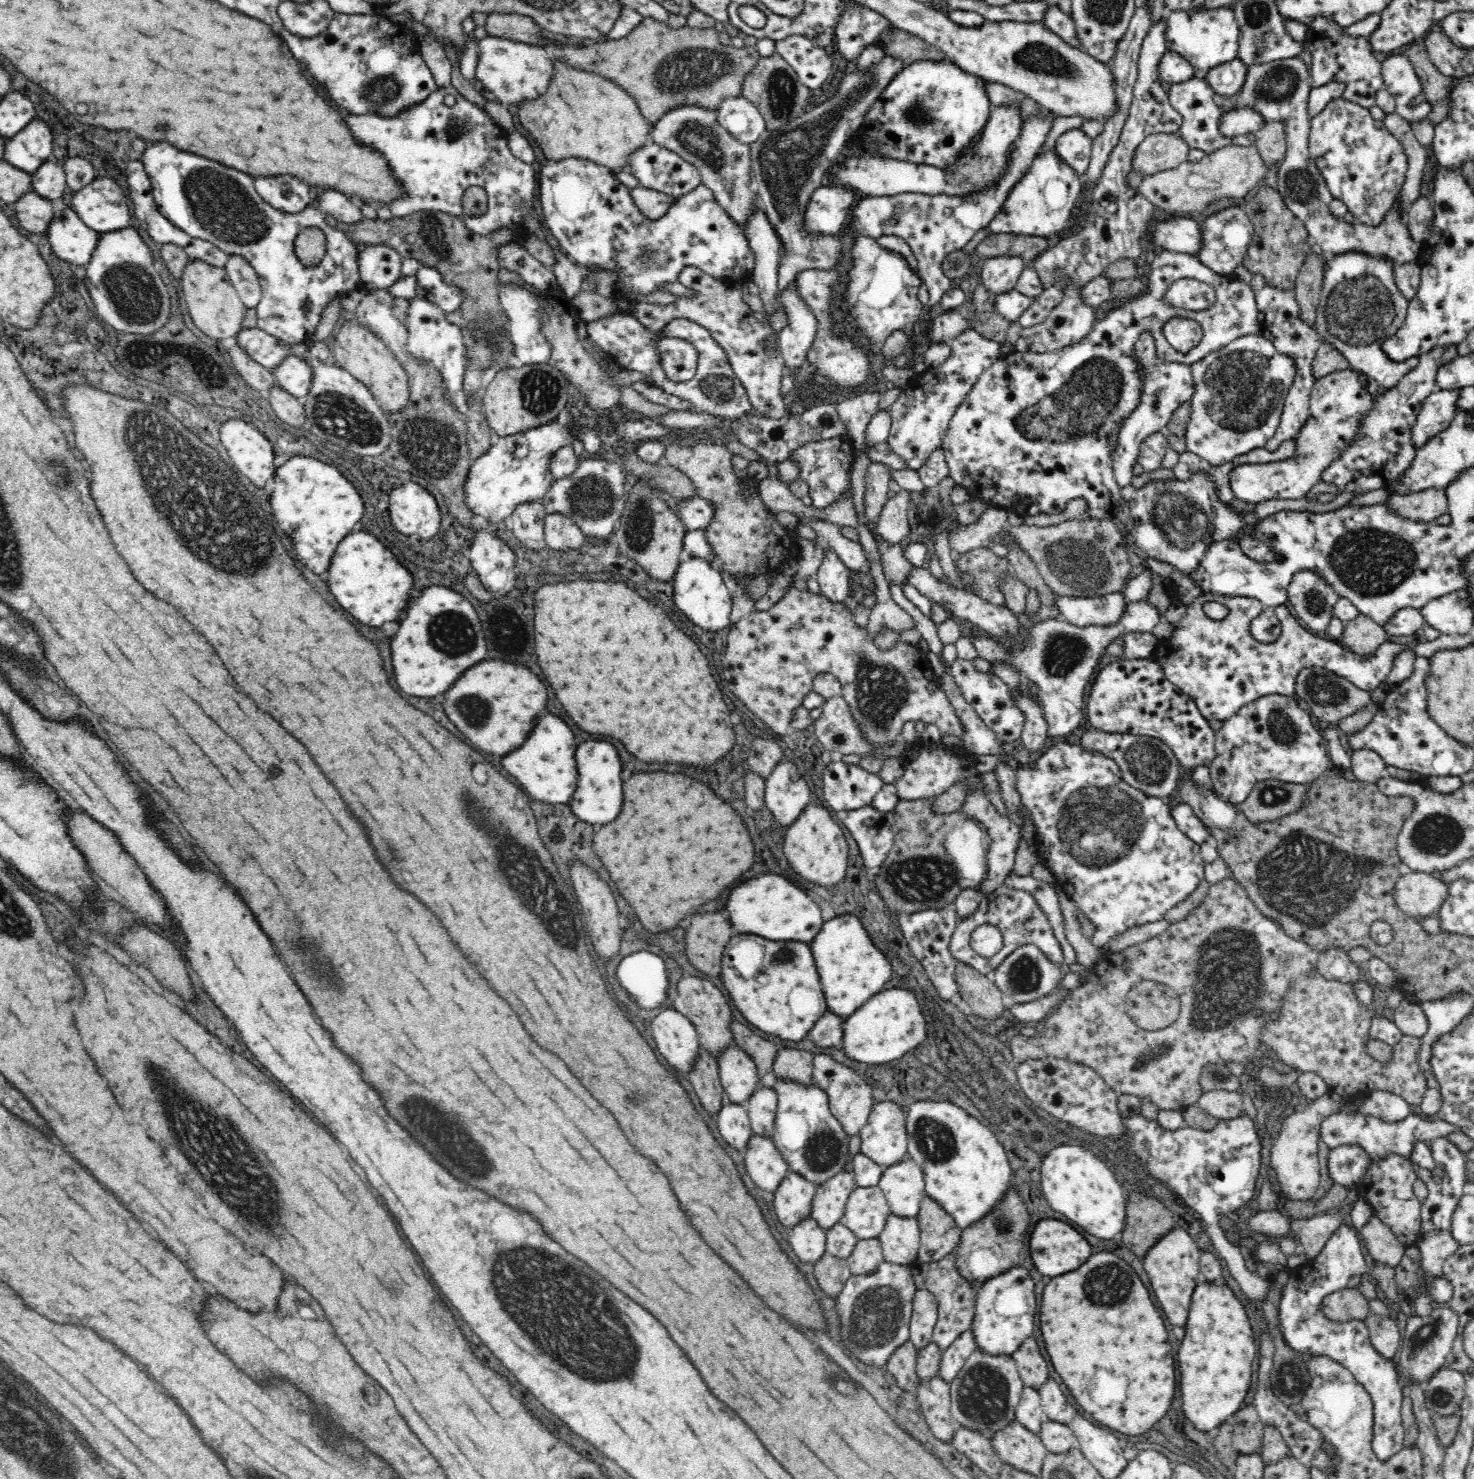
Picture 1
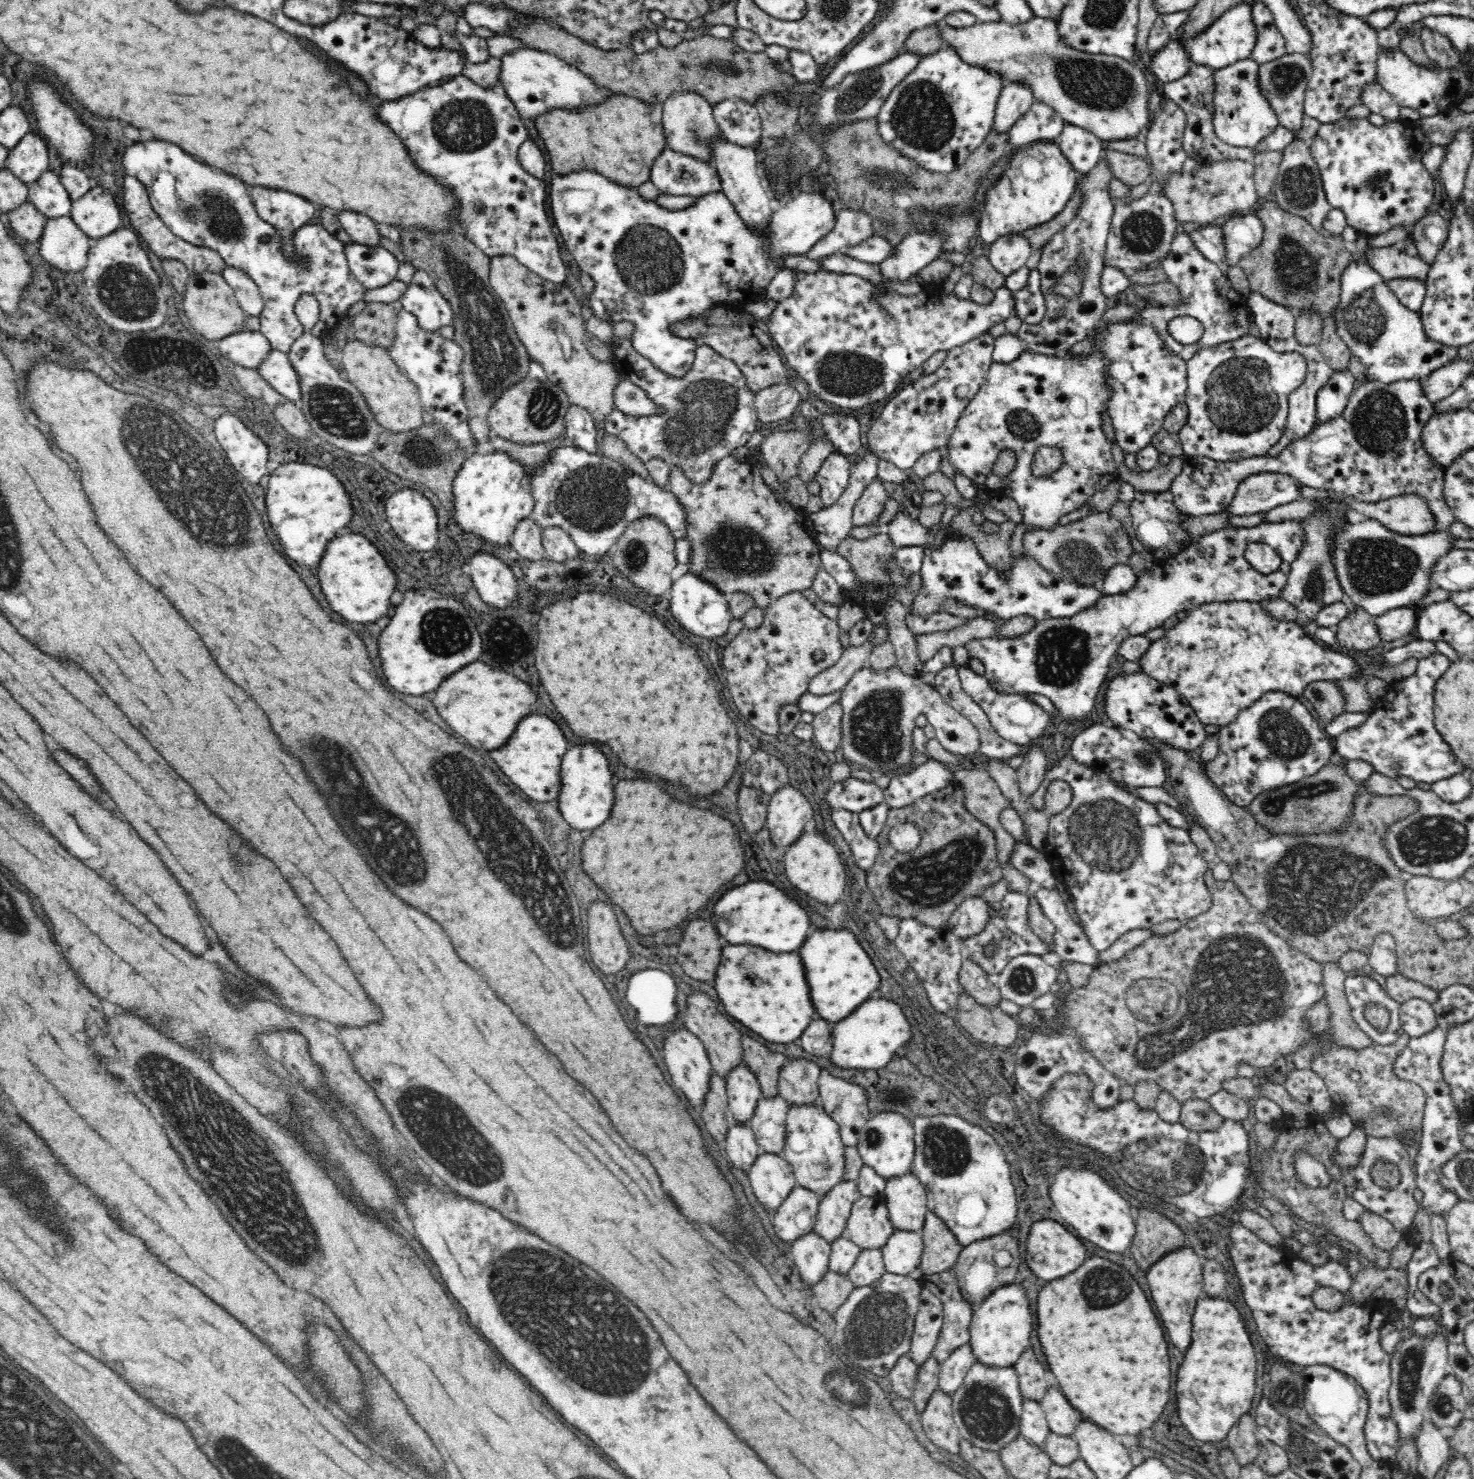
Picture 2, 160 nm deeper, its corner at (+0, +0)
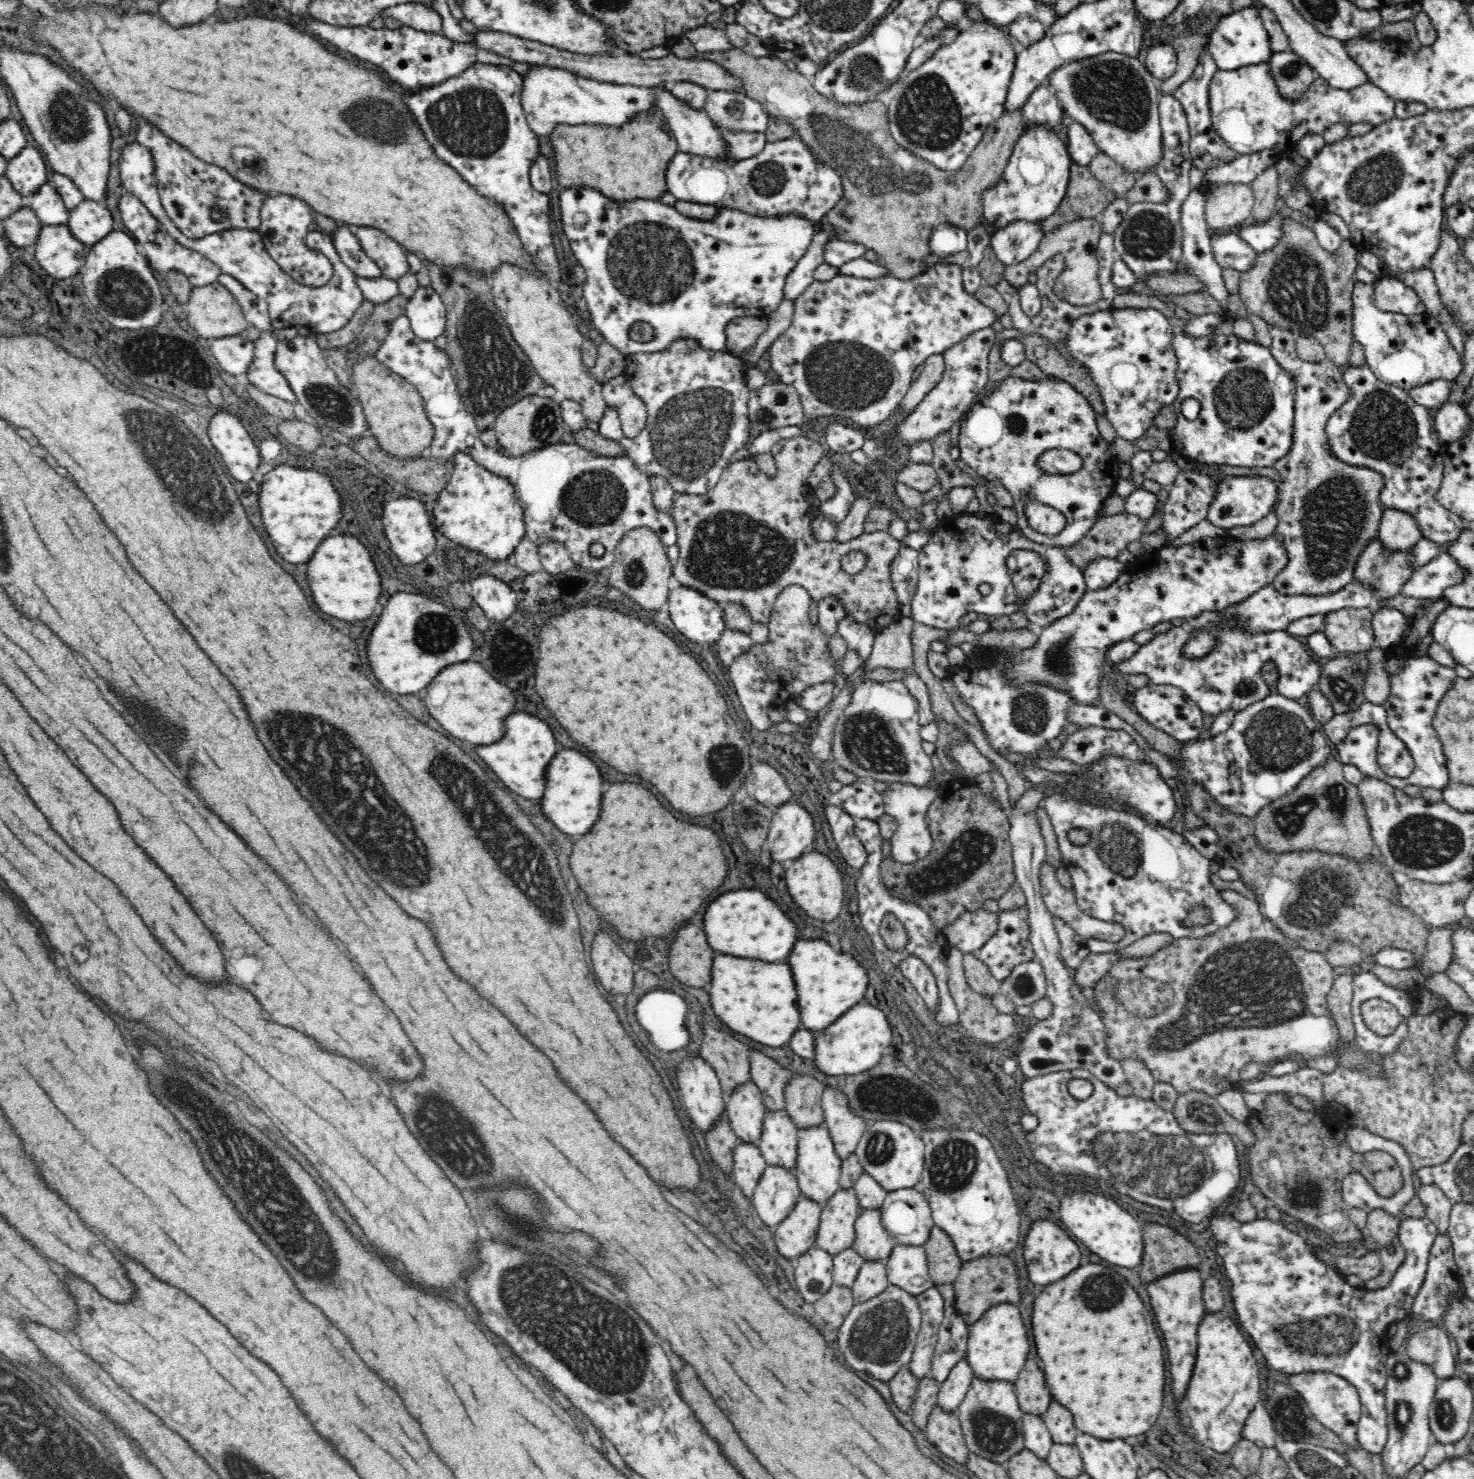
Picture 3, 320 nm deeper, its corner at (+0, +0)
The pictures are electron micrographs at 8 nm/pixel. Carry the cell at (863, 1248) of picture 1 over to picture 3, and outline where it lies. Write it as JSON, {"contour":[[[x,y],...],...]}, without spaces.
{"contour":[[[866,1261],[860,1274],[851,1286],[854,1304],[880,1296],[889,1287],[886,1263],[884,1261]]]}

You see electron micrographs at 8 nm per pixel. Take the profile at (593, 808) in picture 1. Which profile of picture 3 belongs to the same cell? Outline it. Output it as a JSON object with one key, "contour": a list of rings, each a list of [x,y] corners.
{"contour":[[[562,750],[552,758],[546,776],[546,790],[542,796],[542,812],[544,816],[556,824],[556,828],[568,836],[586,834],[600,816],[600,800],[602,800],[602,776],[596,764],[576,752],[576,750]]]}

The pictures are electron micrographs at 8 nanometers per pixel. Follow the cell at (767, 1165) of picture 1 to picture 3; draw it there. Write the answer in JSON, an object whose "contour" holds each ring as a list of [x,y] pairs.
{"contour":[[[767,1165],[756,1185],[751,1204],[757,1217],[774,1230],[792,1212],[801,1197],[795,1169]]]}

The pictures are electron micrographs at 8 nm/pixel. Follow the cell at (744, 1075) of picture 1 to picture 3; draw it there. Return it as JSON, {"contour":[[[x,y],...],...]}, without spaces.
{"contour":[[[748,1081],[727,1099],[726,1113],[739,1142],[758,1145],[767,1108],[756,1083]]]}

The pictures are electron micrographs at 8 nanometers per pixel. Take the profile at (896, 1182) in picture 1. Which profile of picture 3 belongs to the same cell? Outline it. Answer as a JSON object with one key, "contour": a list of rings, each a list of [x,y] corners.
{"contour":[[[914,1188],[887,1193],[880,1211],[884,1228],[898,1244],[924,1247],[935,1227],[929,1202]]]}

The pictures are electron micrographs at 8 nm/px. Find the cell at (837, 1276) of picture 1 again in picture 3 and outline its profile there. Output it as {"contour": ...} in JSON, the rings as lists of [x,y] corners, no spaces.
{"contour":[[[833,1284],[825,1296],[813,1305],[829,1329],[840,1330],[849,1310],[854,1305],[851,1288]]]}

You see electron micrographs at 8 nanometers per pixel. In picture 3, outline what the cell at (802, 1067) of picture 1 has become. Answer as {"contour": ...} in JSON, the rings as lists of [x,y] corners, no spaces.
{"contour":[[[794,1075],[787,1083],[784,1109],[797,1128],[812,1128],[824,1124],[821,1095],[824,1086],[816,1078],[808,1075]]]}

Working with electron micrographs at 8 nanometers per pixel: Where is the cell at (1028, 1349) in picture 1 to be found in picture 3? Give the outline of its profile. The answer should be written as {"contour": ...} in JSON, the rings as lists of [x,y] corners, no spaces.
{"contour":[[[1026,1362],[1026,1368],[1020,1372],[1014,1383],[1020,1410],[1039,1417],[1044,1415],[1052,1398],[1046,1390],[1042,1370],[1034,1362]]]}

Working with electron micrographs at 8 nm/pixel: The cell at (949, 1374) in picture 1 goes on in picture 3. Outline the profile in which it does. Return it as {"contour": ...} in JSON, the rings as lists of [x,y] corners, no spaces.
{"contour":[[[962,1359],[939,1386],[937,1406],[942,1407],[946,1413],[956,1413],[960,1403],[966,1398],[973,1378],[974,1373],[968,1361]]]}

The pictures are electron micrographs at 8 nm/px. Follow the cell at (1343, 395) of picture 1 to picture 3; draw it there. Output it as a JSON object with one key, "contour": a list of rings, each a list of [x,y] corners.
{"contour":[[[1227,475],[1222,477],[1222,480],[1218,480],[1216,492],[1214,492],[1214,498],[1210,502],[1205,519],[1226,531],[1237,526],[1252,526],[1262,520],[1269,512],[1272,512],[1276,500],[1278,500],[1278,489],[1276,489],[1274,480],[1269,477]]]}

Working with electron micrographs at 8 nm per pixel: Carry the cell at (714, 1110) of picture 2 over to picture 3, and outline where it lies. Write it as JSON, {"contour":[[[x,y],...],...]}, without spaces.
{"contour":[[[727,1113],[715,1122],[715,1125],[705,1134],[705,1138],[714,1164],[724,1172],[724,1176],[732,1179],[733,1154],[739,1140],[730,1126]]]}

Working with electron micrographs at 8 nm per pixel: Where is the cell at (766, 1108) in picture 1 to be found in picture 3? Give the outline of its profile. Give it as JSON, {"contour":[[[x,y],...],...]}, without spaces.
{"contour":[[[785,1109],[767,1112],[758,1147],[767,1165],[794,1169],[798,1152],[798,1128]]]}

